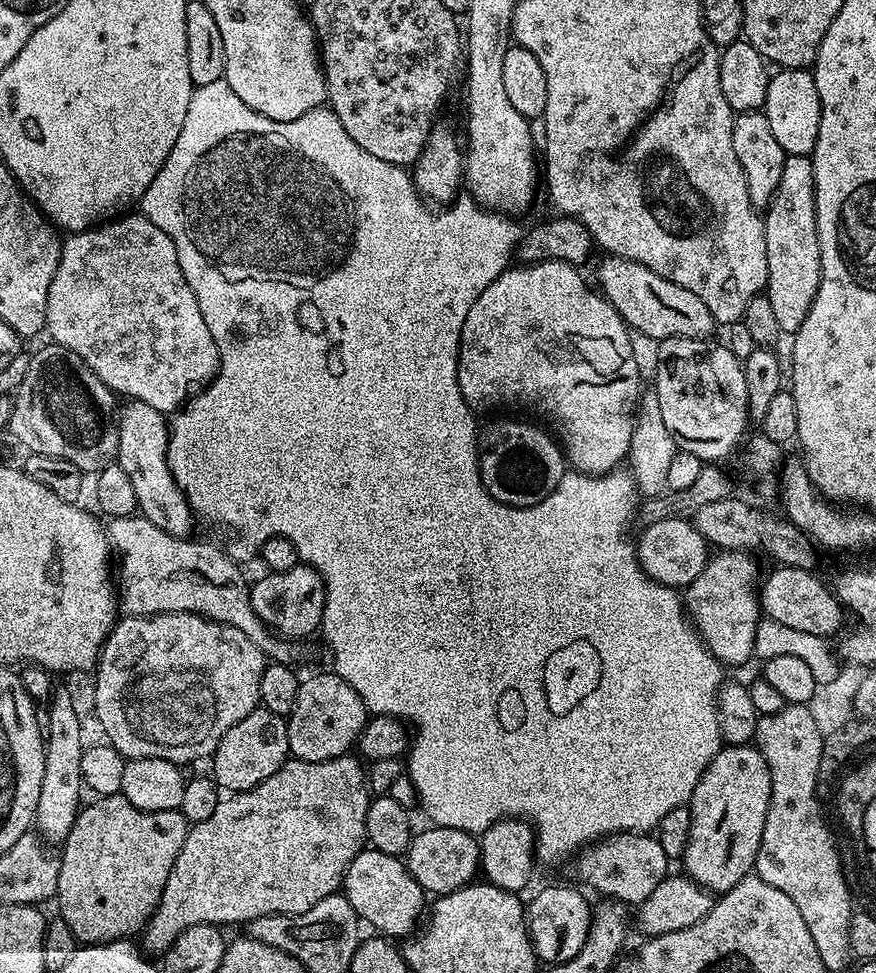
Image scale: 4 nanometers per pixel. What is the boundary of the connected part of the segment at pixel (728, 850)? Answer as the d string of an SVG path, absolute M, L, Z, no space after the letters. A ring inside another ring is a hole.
M751 743L747 744L730 744L721 747L720 753L710 762L710 766L706 766L706 770L698 778L698 786L694 786L694 794L688 801L686 807L690 810L690 838L686 842L686 850L682 857L683 871L694 882L698 882L701 886L708 889L713 894L723 894L728 892L738 882L742 882L744 876L749 875L756 867L756 855L758 854L758 846L762 842L762 830L766 826L766 810L770 806L770 766L766 766L766 758L762 758L762 754Z

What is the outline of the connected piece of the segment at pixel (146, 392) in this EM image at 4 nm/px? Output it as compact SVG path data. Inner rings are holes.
M132 214L97 223L84 232L73 232L61 243L58 270L54 270L54 282L50 282L50 294L46 298L46 332L47 335L52 335L49 337L55 343L78 354L78 358L82 358L82 362L86 362L86 366L90 366L90 370L94 370L94 374L98 374L98 378L102 378L104 385L114 394L121 397L124 395L128 400L141 400L146 402L146 406L154 406L154 410L172 414L184 407L190 393L195 394L207 388L209 382L216 377L220 369L220 355L214 338L210 338L206 318L202 318L202 310L198 310L198 298L194 298L194 290L190 290L190 282L186 282L182 274L174 242L166 234L162 234L162 230L158 230L158 226L154 226L154 222L147 220L144 215L128 215Z

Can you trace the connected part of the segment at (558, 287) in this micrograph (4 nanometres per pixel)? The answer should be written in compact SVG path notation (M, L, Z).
M543 260L537 264L509 267L482 294L478 294L478 302L470 306L470 314L466 314L466 322L460 335L460 356L458 362L458 386L473 410L492 408L495 404L516 404L521 400L524 404L536 408L541 421L549 420L556 427L555 435L562 445L567 463L577 472L585 472L587 476L603 476L604 473L619 469L625 463L631 446L631 434L635 428L637 405L642 393L642 377L638 370L638 362L634 362L634 350L630 350L630 331L624 319L614 310L614 306L595 287L592 288L580 277L581 269L565 260Z

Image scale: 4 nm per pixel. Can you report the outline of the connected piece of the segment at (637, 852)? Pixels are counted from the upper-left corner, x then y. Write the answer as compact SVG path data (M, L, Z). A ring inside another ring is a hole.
M639 832L610 834L589 845L576 859L576 876L585 889L593 888L601 892L601 897L620 900L629 906L643 904L657 888L658 882L662 882L670 872L668 855L656 841L655 835Z

